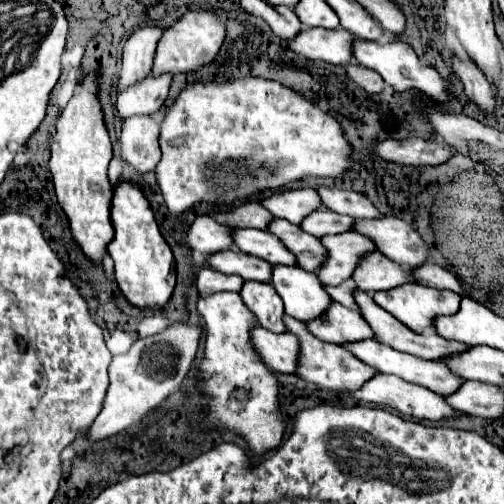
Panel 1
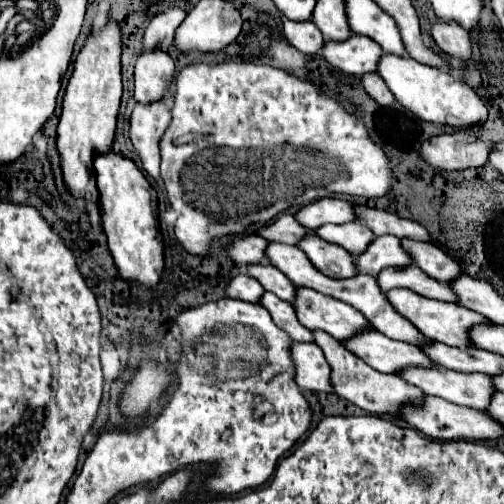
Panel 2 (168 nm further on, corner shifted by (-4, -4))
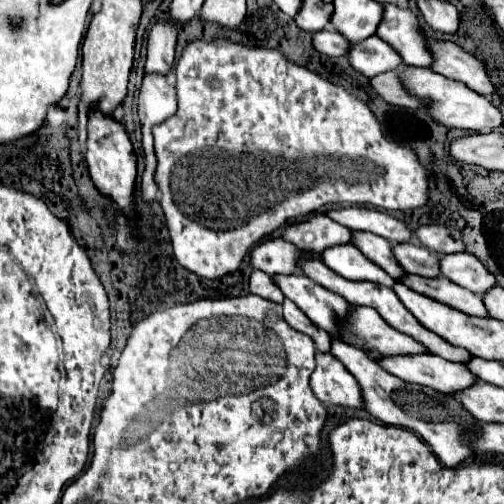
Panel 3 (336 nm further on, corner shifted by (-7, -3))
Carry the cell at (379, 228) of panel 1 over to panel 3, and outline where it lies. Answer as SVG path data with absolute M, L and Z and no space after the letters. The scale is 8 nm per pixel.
M443 254L439 258L439 270L451 282L475 292L483 294L491 286L495 286L495 278L487 272L487 268L471 254Z

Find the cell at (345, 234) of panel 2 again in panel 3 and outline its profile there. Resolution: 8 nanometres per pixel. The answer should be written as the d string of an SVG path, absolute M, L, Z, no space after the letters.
M351 232L351 244L357 246L371 262L381 266L385 272L391 274L391 278L399 280L403 276L401 266L395 262L391 252L391 242L383 240L381 236L375 236L373 232Z

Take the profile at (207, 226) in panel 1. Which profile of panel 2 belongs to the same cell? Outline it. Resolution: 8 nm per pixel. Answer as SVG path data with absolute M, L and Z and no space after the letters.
M244 235L236 237L234 243L228 247L228 255L238 263L238 265L256 265L266 261L266 247L270 241L266 241L260 235Z

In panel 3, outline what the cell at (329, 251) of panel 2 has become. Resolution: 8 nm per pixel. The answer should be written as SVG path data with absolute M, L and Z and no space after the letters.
M353 244L327 248L327 252L321 252L321 260L327 268L331 268L347 280L369 280L383 286L395 284L395 280L387 272L383 272L383 268L371 264L371 260L367 260Z

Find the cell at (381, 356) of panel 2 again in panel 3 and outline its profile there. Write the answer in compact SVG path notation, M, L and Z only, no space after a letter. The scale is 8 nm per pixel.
M435 354L419 356L381 356L379 366L405 382L423 384L443 394L451 394L471 386L477 378L467 370L465 364L447 362Z

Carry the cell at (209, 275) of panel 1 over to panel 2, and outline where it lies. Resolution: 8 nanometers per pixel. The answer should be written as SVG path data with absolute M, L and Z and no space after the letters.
M242 273L238 277L234 277L228 285L228 297L232 299L242 299L242 301L250 301L250 303L260 303L262 295L264 295L264 287L250 275Z

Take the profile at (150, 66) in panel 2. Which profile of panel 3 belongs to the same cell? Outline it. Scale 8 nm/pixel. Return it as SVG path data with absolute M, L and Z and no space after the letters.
M171 22L155 24L147 42L145 74L167 74L175 62L177 28Z

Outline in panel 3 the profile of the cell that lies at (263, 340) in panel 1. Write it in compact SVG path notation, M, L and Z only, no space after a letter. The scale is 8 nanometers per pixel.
M329 352L315 354L317 366L311 374L311 388L321 402L361 408L361 390L347 368Z

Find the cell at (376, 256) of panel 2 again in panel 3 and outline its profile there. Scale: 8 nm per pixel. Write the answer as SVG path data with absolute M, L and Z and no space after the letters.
M395 244L393 256L407 274L419 274L425 278L439 276L439 256L419 244Z

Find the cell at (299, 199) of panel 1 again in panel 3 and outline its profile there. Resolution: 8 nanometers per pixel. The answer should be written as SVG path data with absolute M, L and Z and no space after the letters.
M337 206L337 208L327 210L327 216L351 230L367 230L367 232L387 238L393 244L409 242L413 238L411 228L405 222L389 216L387 212L375 210L375 208Z

